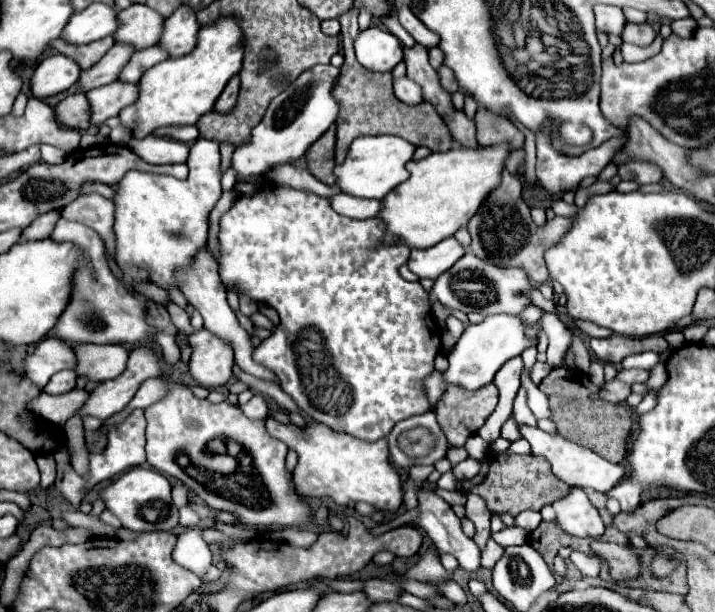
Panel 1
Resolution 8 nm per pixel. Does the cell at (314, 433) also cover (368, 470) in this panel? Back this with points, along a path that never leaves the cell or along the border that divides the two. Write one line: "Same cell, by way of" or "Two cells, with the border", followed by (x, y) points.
Same cell, by way of (337, 463)

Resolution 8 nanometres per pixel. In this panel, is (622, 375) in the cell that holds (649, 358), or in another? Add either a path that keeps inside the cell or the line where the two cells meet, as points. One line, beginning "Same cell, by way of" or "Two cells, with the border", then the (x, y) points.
Two cells, with the border (620, 365), (621, 368), (624, 369), (638, 368), (648, 370), (649, 372)

